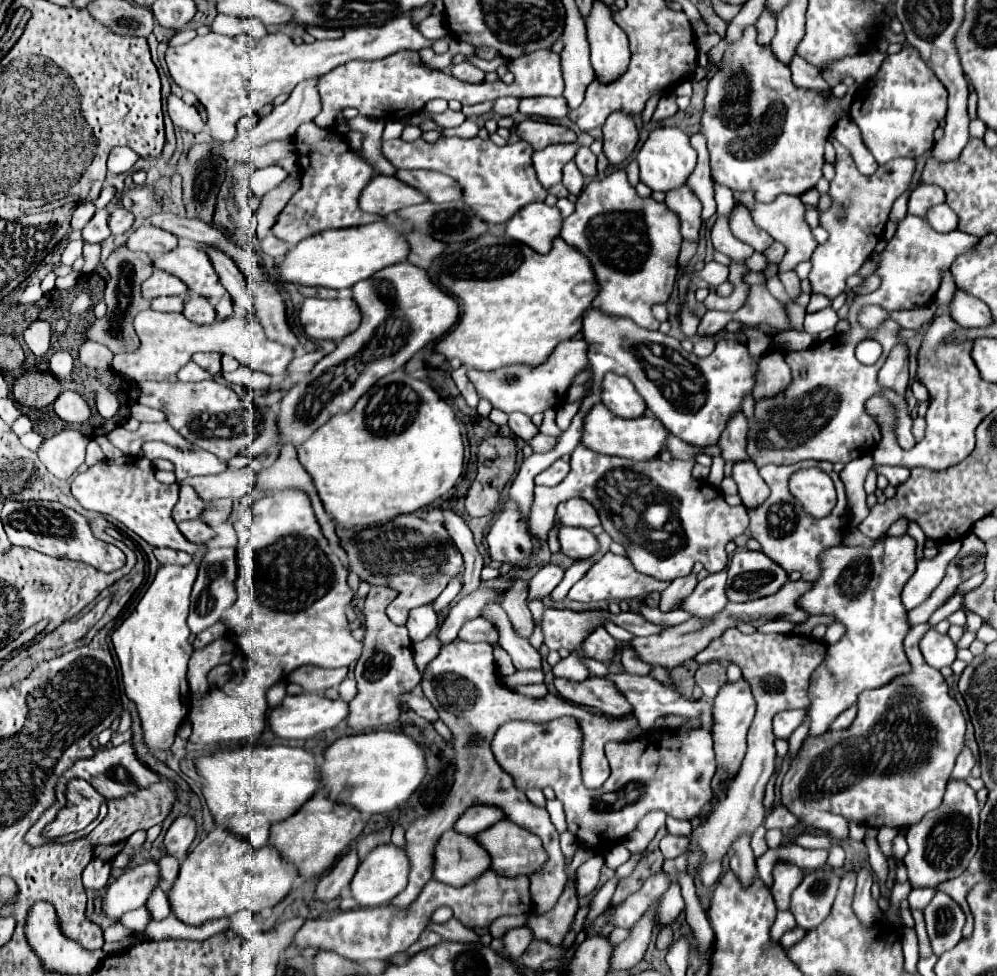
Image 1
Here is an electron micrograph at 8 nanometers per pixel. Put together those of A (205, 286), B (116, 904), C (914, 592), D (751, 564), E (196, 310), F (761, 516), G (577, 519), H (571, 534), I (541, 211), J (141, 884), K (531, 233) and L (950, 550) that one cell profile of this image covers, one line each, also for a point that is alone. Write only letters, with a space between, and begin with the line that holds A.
A
B J
C L
D
E
F
G
H
I K

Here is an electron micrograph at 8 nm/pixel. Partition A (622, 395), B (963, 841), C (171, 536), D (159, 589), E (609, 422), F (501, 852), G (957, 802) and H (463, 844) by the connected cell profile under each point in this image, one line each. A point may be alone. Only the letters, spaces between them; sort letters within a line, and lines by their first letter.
A
B G
C
D
E
F
H

